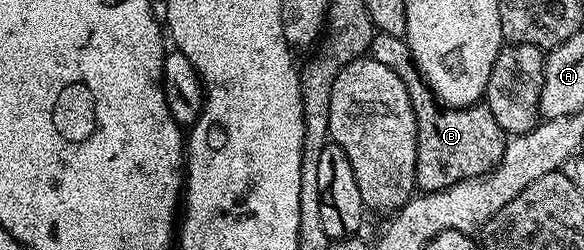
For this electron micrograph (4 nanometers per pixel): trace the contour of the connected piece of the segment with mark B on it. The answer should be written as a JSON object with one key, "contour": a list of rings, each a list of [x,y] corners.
{"contour":[[[379,32],[372,39],[371,58],[382,61],[386,69],[402,77],[406,93],[410,93],[410,105],[416,118],[418,137],[418,161],[416,162],[416,185],[421,192],[441,191],[455,183],[487,175],[498,165],[504,152],[506,132],[494,121],[494,113],[483,102],[470,107],[441,105],[433,95],[424,76],[416,68],[407,42],[390,33]]]}

